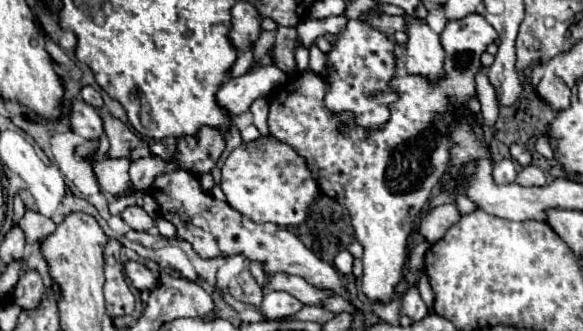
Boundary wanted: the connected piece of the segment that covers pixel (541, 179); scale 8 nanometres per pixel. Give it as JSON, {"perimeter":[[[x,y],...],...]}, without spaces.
{"perimeter":[[[533,164],[523,166],[515,178],[517,184],[521,186],[543,186],[545,184],[545,172]]]}

